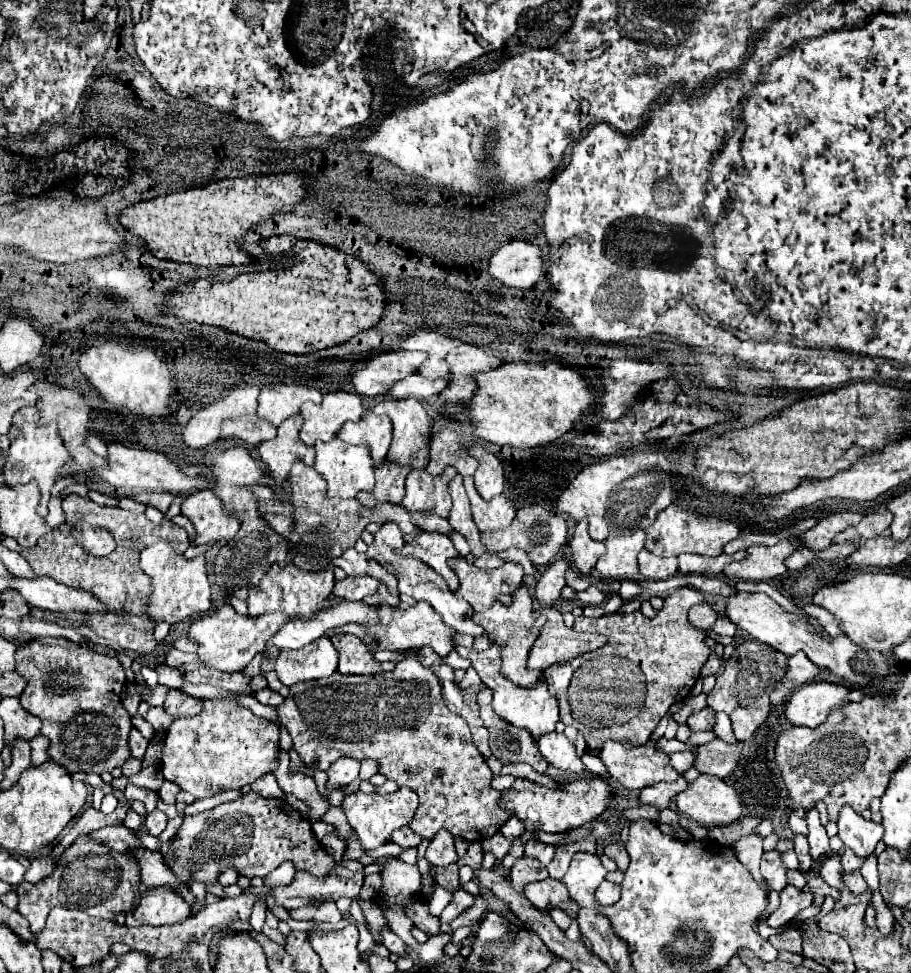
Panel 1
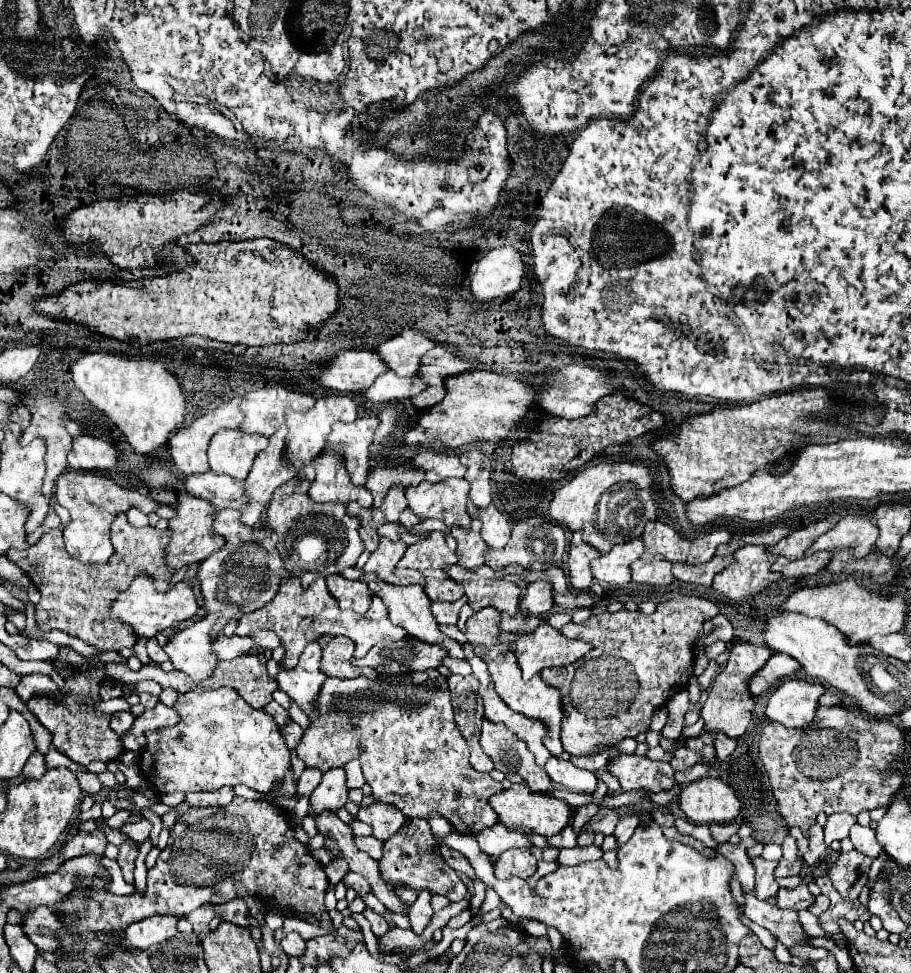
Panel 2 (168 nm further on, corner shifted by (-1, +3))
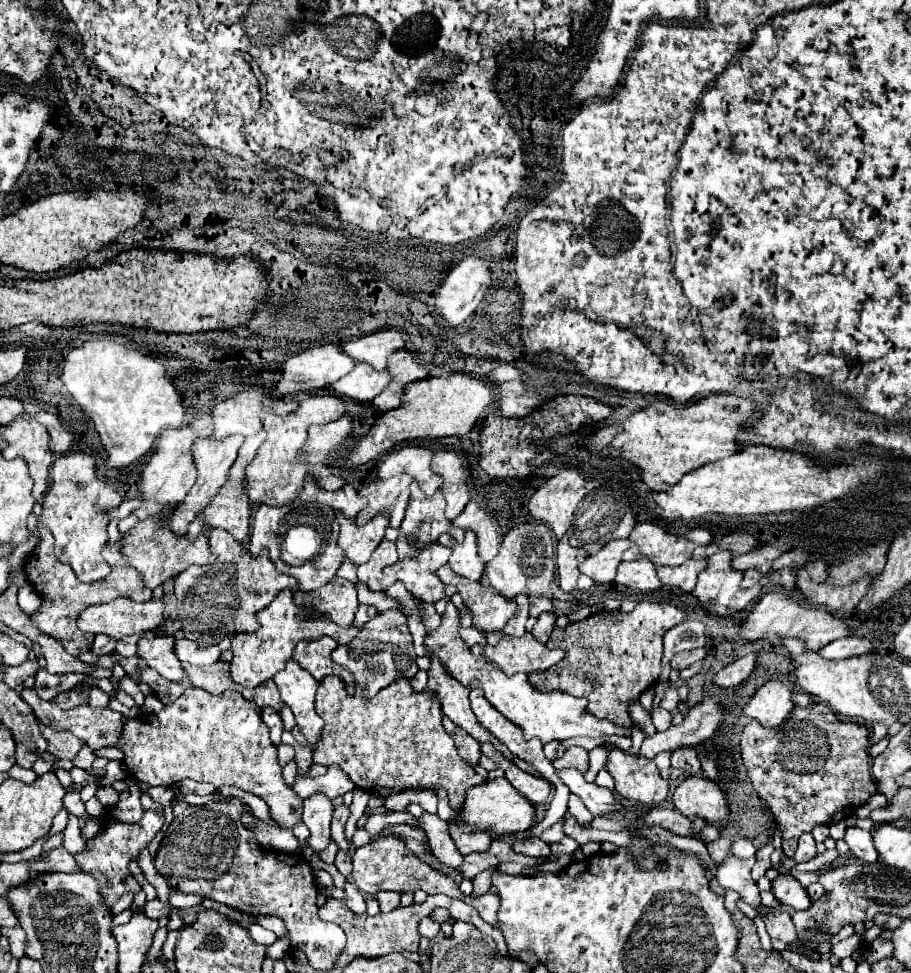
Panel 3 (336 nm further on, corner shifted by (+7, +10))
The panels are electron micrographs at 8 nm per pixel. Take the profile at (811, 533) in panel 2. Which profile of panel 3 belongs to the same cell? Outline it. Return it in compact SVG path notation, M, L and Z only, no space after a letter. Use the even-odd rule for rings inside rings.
M765 544L761 548L755 548L747 554L735 556L733 558L733 568L735 570L749 570L749 568L759 568L763 574L767 574L771 570L771 564L775 558L779 558L783 554L783 550L775 544Z

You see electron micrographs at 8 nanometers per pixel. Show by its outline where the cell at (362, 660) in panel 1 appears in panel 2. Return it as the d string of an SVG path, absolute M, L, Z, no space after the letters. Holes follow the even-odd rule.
M319 637L317 643L323 649L321 657L321 671L327 677L339 677L339 679L353 679L353 677L369 677L375 679L377 673L369 673L369 667L353 667L349 661L353 657L353 641L347 637Z

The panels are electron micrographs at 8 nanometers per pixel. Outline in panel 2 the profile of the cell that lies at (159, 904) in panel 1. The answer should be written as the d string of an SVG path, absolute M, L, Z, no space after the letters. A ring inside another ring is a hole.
M155 915L125 929L125 949L149 949L151 945L163 943L177 933L177 917L173 915Z

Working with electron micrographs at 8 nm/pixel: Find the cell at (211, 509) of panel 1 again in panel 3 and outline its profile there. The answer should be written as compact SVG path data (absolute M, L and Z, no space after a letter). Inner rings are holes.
M165 506L165 510L161 510L153 518L147 518L147 520L139 522L131 532L125 534L123 554L129 558L131 566L135 566L139 572L143 572L145 586L151 588L151 590L157 588L159 584L163 584L167 578L181 574L183 570L187 570L193 564L205 566L205 564L213 564L215 562L215 554L209 548L209 538L205 534L205 530L195 540L187 538L187 534L185 536L177 536L169 528L169 524L165 522L165 516L169 516L171 512L173 510L169 510L169 506Z

